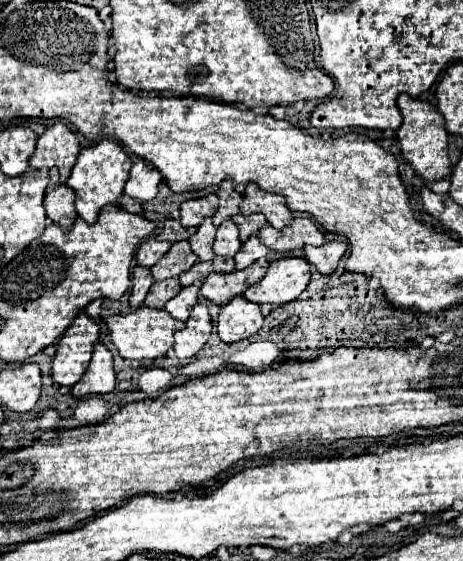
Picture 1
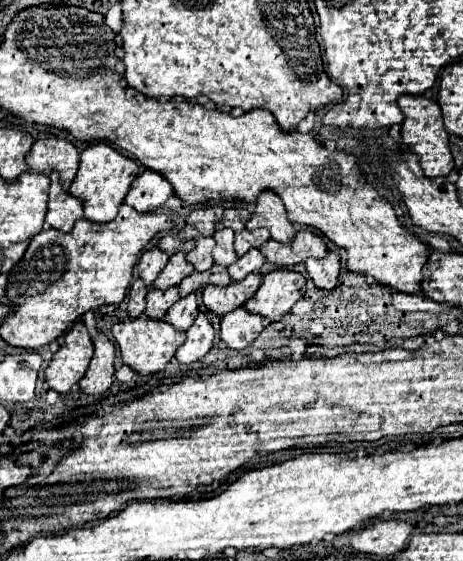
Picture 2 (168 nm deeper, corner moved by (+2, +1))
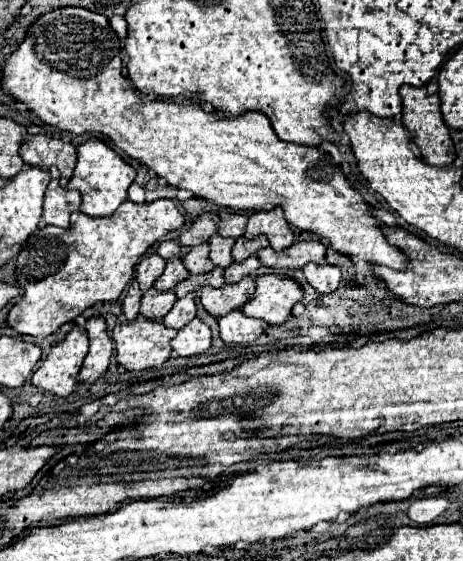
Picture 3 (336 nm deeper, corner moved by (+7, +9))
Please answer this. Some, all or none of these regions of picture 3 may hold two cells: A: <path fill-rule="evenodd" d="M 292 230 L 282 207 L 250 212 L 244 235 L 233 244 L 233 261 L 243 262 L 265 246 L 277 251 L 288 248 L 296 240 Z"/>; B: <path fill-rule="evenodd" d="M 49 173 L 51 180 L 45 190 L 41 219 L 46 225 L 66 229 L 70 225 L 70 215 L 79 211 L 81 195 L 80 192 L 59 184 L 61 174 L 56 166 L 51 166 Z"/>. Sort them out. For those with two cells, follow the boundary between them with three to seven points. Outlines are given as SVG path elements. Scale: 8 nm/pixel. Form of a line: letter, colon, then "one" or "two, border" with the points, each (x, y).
A: two, border (243, 236), (250, 238), (262, 233), (267, 238), (269, 245)
B: one

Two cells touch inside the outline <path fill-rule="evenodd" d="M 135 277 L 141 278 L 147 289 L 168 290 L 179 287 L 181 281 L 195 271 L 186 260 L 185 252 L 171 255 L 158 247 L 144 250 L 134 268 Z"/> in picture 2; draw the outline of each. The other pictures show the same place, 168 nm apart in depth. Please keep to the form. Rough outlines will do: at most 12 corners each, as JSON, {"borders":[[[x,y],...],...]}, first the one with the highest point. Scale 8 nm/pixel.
{"borders":[[[145,249],[136,268],[147,289],[165,269],[169,254]],[[185,252],[171,255],[152,288],[179,287],[195,268]]]}

